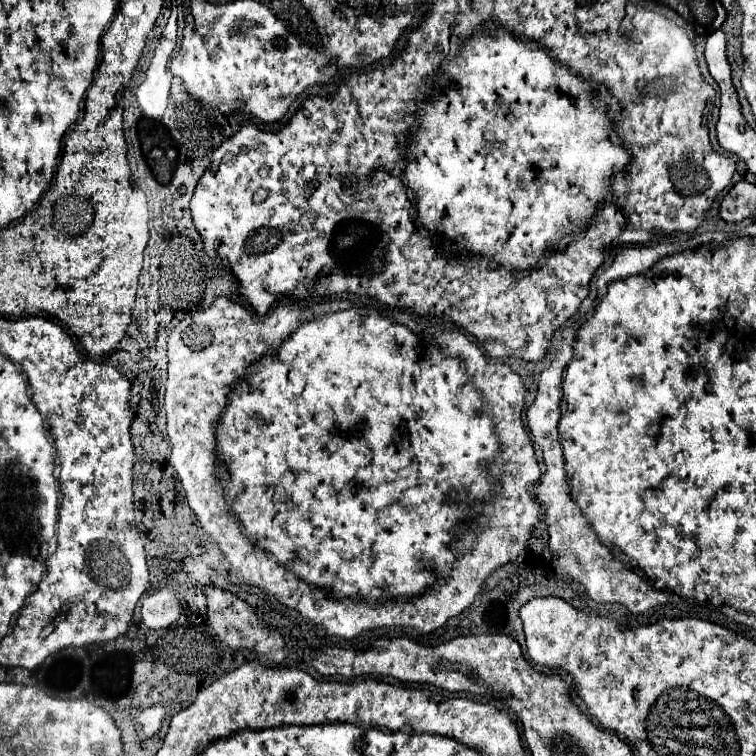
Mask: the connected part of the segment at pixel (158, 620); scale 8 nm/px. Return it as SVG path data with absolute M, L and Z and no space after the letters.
M169 588L157 590L155 596L149 596L149 600L143 600L143 606L141 606L143 624L151 630L169 628L179 620L181 614L183 614L183 608L179 604L179 598Z

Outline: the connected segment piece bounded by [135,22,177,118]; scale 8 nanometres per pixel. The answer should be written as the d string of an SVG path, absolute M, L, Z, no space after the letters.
M171 22L171 28L165 28L161 34L155 56L147 68L147 78L137 88L135 94L145 118L163 116L165 112L165 104L171 88L167 80L167 62L171 58L171 52L175 50L175 42L177 42L177 22Z

